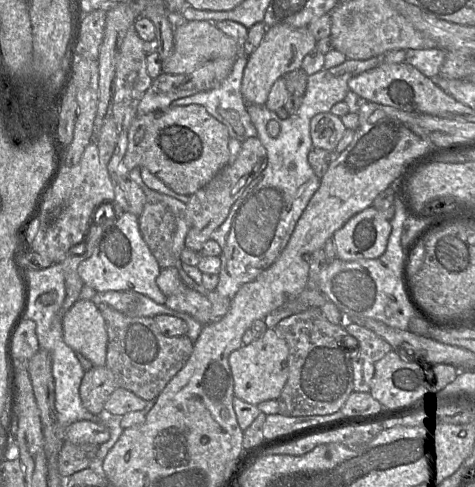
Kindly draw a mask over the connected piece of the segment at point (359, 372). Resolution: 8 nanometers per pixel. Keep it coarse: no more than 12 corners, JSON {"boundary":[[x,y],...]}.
{"boundary":[[356,323],[344,329],[358,342],[353,392],[369,392],[375,363],[392,347]]}

